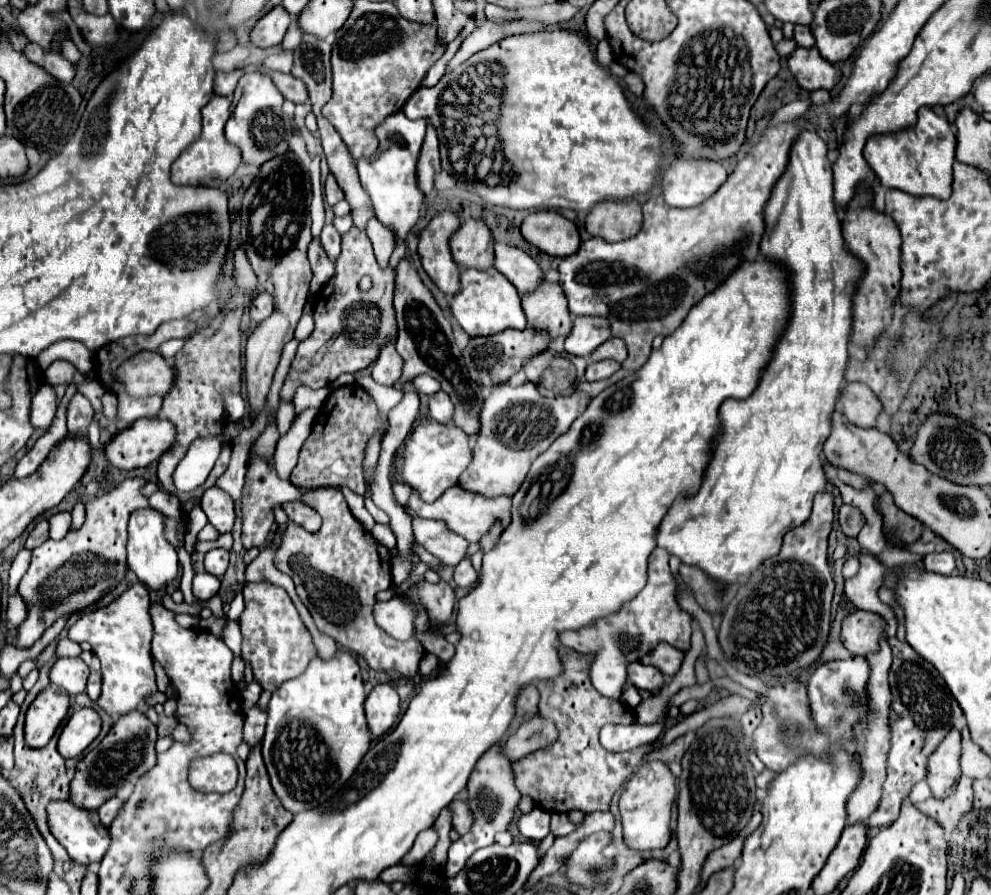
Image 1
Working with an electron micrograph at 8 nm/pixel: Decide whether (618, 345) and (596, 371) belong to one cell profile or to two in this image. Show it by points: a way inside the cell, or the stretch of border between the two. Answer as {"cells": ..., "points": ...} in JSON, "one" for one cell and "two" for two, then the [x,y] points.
{"cells":"two","points":[[590,361],[598,362],[605,360],[614,360],[621,364]]}

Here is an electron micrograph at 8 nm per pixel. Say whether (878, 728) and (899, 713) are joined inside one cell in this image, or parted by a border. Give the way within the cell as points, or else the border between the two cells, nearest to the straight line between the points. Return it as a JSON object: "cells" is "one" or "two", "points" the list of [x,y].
{"cells":"two","points":[[877,808],[881,799],[882,785],[886,778],[885,766],[890,740],[888,721],[891,705],[889,672],[892,666],[893,655],[887,638]]}

